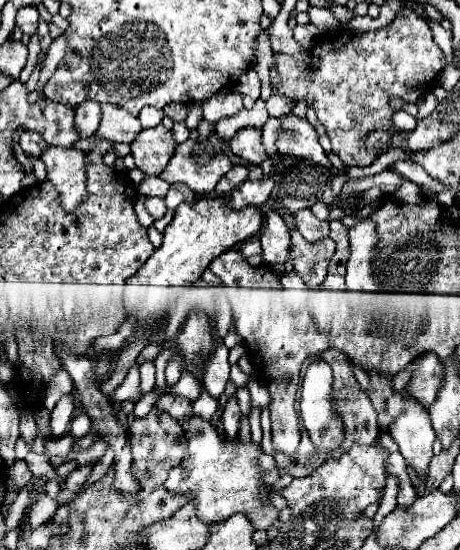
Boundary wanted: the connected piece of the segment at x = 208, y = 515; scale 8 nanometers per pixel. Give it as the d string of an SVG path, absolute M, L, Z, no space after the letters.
M191 417L183 421L181 427L189 445L187 455L169 471L165 489L171 495L189 495L195 503L197 519L201 519L203 523L219 523L235 513L243 513L255 529L271 527L277 521L279 513L269 503L269 499L261 495L263 481L257 473L257 453L261 453L261 447L253 441L229 441L201 417Z

